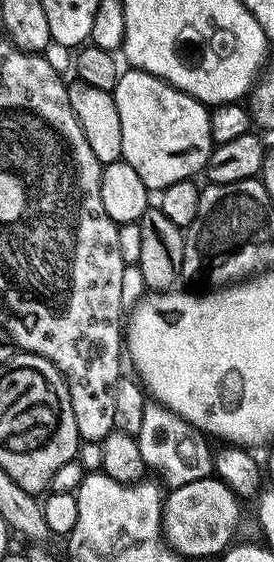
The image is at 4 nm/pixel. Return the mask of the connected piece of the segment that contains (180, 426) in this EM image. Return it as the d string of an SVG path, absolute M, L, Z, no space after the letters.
M151 402L145 407L144 421L140 421L140 433L136 438L140 445L140 457L144 457L147 468L153 474L155 471L163 484L167 483L167 488L188 485L189 482L215 474L215 456L212 451L210 455L207 436L159 403Z

